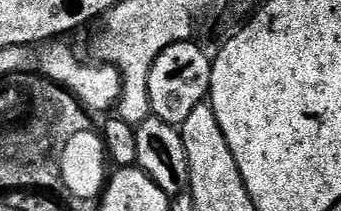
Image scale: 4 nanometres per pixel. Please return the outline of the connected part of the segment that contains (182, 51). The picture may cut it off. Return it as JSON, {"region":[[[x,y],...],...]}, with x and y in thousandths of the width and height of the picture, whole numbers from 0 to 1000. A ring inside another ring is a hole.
{"region":[[[566,190],[504,204],[446,299],[446,336],[434,355],[434,469],[440,474],[440,526],[449,550],[481,564],[481,583],[513,602],[531,602],[540,564],[581,498],[595,493],[616,450],[616,313],[619,275],[587,218],[569,213]]]}

